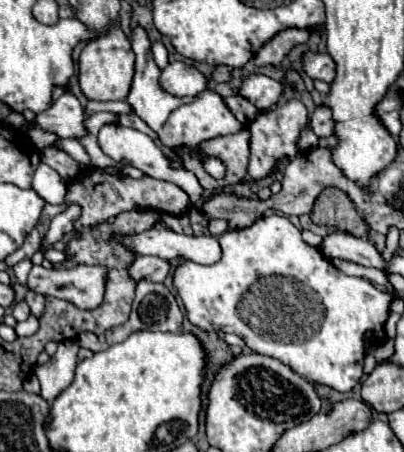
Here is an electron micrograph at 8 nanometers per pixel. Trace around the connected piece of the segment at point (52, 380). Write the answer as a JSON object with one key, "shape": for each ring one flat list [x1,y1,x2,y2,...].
{"shape":[[60,341,58,351,48,359,44,365,34,367,34,375,40,379,42,385,42,397,52,403,62,389,74,381,74,369,78,365,78,341]]}

